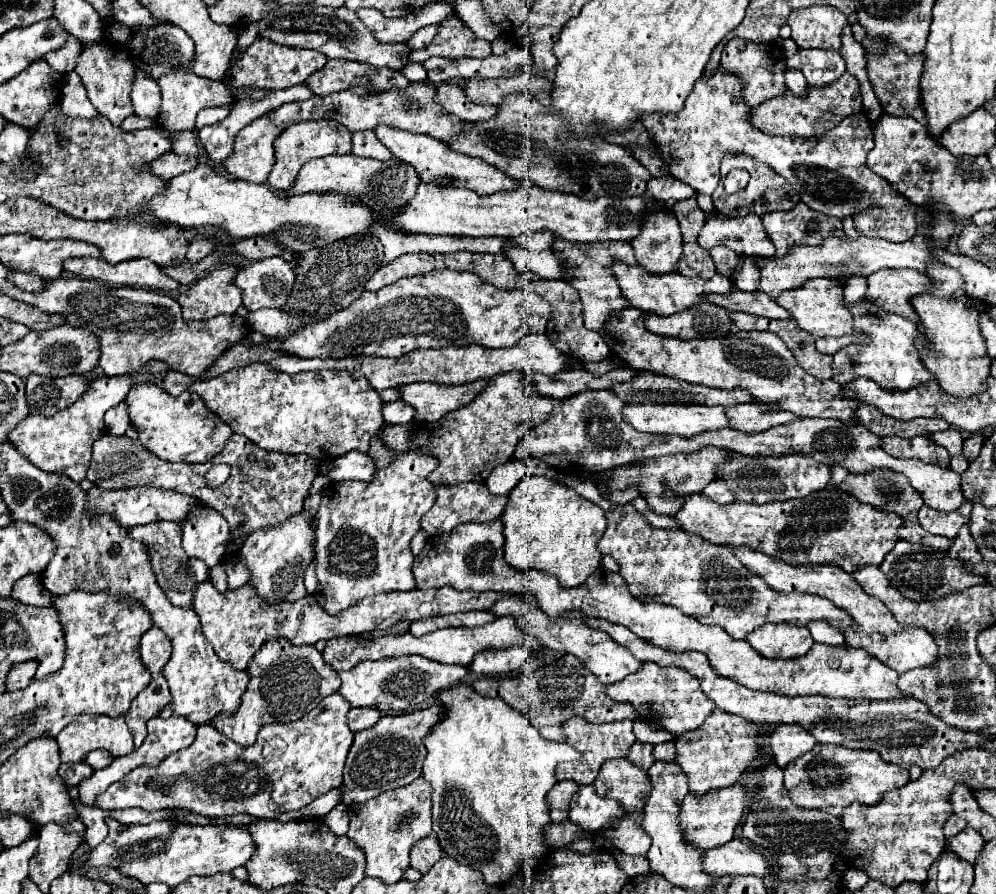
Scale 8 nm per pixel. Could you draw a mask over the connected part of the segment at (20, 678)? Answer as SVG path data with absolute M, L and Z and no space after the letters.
M26 661L24 665L12 665L8 677L6 677L6 691L18 691L32 683L36 673L36 663Z

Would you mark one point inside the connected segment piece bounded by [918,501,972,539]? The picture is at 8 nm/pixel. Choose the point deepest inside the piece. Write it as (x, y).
(946, 524)

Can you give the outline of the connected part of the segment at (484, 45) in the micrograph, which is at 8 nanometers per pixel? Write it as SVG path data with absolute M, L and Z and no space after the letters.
M448 17L438 25L438 35L426 49L418 49L410 53L412 61L424 63L428 57L488 57L490 43L478 39L468 25L464 25L458 17Z

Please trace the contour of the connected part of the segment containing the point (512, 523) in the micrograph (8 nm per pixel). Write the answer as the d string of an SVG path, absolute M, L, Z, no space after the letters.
M526 475L516 483L508 495L508 505L502 513L504 537L506 537L506 561L516 569L538 569L554 575L564 587L580 587L584 581L600 567L602 553L598 551L598 541L606 531L606 513L592 501L578 495L574 489L554 483L542 475Z

